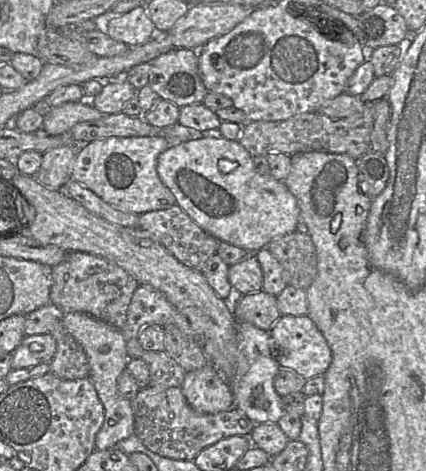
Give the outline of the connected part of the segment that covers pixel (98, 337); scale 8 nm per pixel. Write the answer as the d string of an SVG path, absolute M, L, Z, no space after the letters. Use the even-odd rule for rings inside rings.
M82 312L64 314L62 324L83 348L89 363L88 378L104 406L104 421L95 438L95 449L110 449L135 433L131 401L122 397L117 387L118 377L129 361L124 336L121 330Z

